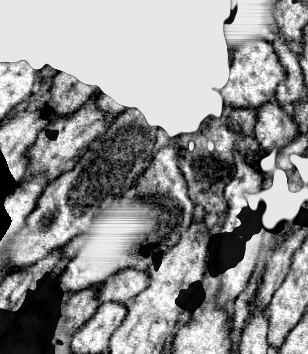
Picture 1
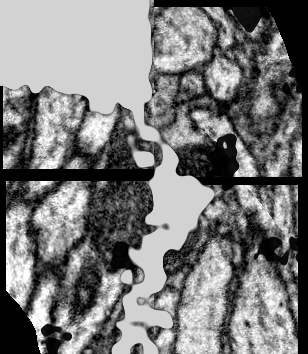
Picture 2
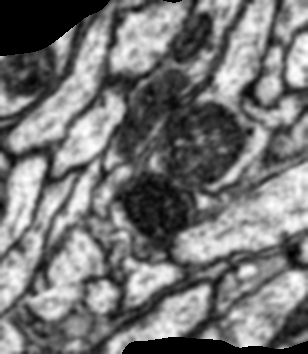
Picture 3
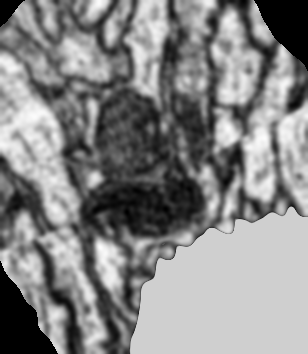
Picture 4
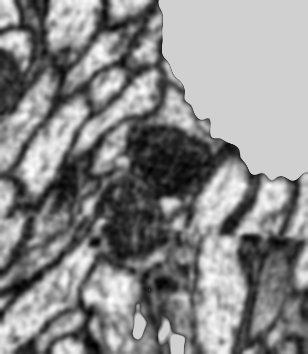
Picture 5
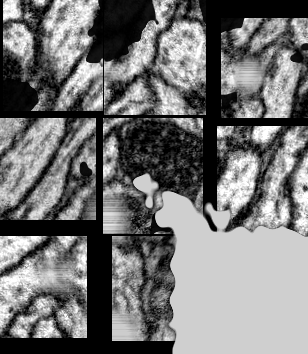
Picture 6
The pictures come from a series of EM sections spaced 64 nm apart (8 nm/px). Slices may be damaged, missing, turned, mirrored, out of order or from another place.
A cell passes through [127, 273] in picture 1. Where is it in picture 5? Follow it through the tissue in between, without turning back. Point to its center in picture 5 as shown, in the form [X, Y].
[69, 323]

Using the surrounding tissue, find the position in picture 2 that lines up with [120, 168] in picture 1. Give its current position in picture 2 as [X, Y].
[139, 196]

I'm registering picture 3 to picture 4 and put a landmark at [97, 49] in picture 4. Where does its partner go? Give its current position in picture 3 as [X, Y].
[276, 93]

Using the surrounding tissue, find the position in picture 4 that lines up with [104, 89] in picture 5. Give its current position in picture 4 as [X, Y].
[253, 208]

